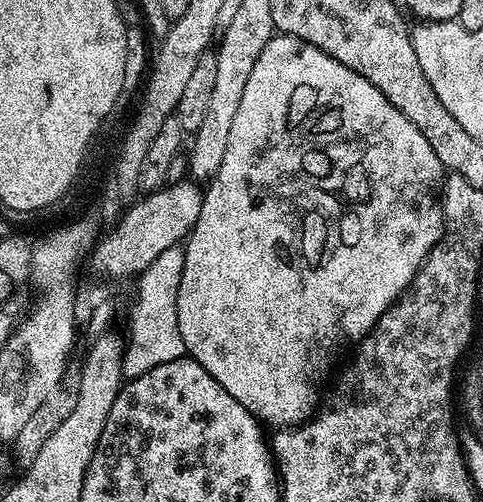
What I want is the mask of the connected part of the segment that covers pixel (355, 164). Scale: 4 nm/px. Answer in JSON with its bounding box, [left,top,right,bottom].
[178,35,444,429]

